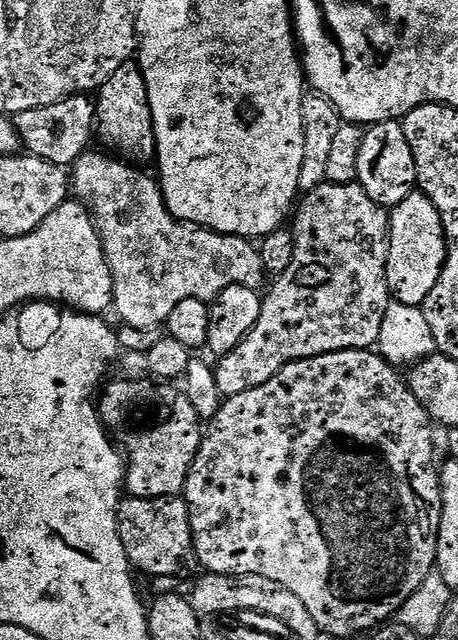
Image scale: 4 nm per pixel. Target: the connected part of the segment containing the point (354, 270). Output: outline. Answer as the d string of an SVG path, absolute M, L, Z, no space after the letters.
M321 182L303 200L304 196L295 208L297 221L291 231L293 257L289 264L284 265L277 285L269 293L264 293L259 322L233 352L216 361L215 373L222 398L263 386L263 382L279 374L283 366L296 360L307 360L352 348L372 349L377 343L379 332L383 330L383 320L391 303L387 282L390 213L372 200L367 190L363 190L363 186L356 182Z

